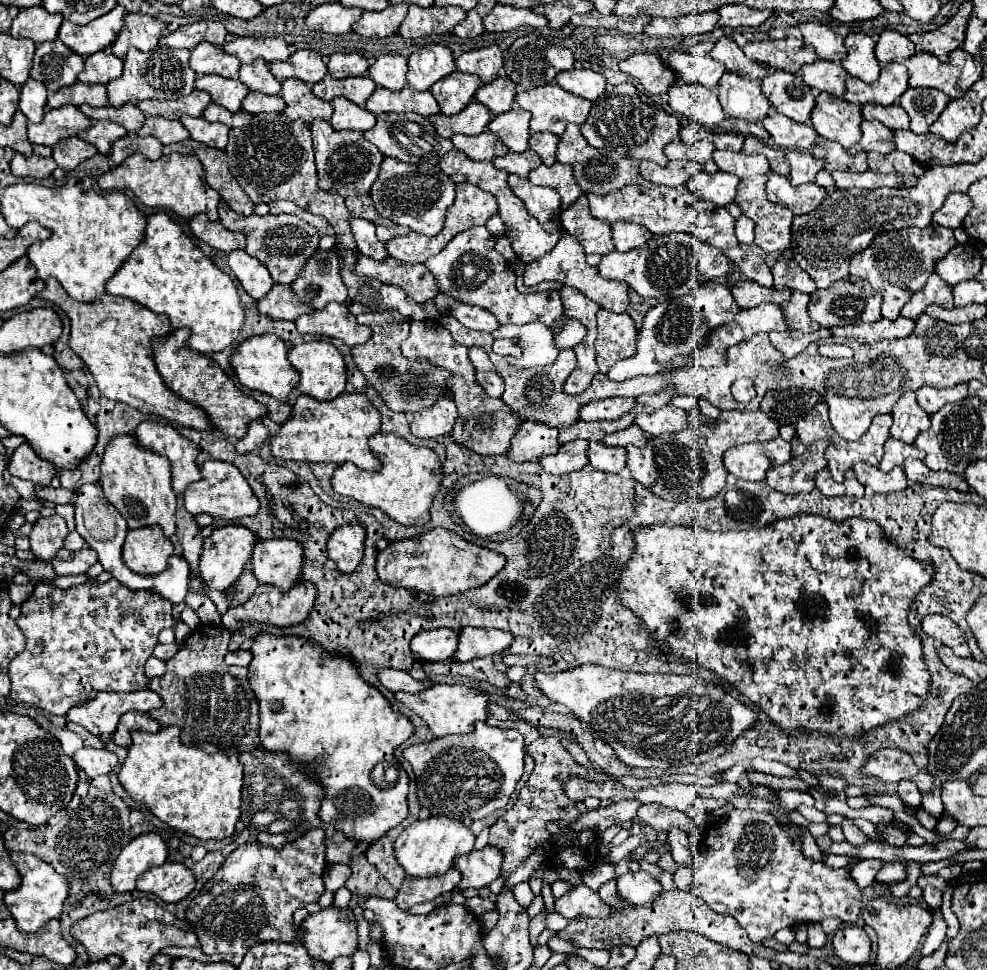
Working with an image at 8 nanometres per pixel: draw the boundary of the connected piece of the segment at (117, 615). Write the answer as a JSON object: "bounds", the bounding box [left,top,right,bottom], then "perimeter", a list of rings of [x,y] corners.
{"bounds":[10,579,190,715],"perimeter":[[[90,579],[70,589],[56,589],[52,585],[38,583],[32,595],[22,603],[22,613],[16,619],[16,625],[26,637],[26,649],[10,661],[10,699],[24,705],[36,705],[52,715],[66,715],[70,707],[94,699],[100,691],[132,693],[148,689],[150,679],[144,675],[144,663],[152,657],[158,633],[172,627],[177,641],[184,641],[190,635],[190,627],[182,621],[174,621],[170,611],[172,603],[160,595],[150,591],[132,591],[116,579],[106,583]]]}

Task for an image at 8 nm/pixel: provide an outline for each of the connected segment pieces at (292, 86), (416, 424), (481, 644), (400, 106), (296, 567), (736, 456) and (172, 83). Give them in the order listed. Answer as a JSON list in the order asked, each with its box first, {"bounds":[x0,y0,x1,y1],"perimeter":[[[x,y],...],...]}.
[{"bounds":[280,79,332,123],"perimeter":[[[286,79],[282,81],[280,97],[286,101],[286,117],[296,121],[302,119],[304,123],[312,123],[314,119],[330,119],[332,117],[332,105],[328,101],[322,101],[314,97],[308,83],[298,79]]]},{"bounds":[410,395,456,437],"perimeter":[[[442,395],[432,407],[426,407],[412,415],[410,431],[416,437],[440,437],[452,431],[456,421],[456,405],[450,395]]]},{"bounds":[456,627,514,661],"perimeter":[[[464,627],[460,633],[460,643],[456,651],[458,661],[472,661],[476,657],[488,657],[504,653],[514,641],[514,635],[498,629],[476,629]]]},{"bounds":[366,85,440,117],"perimeter":[[[406,85],[402,91],[388,91],[378,87],[366,101],[366,109],[374,115],[380,113],[402,113],[414,111],[424,117],[440,113],[438,103],[430,91],[416,91]]]},{"bounds":[252,539,304,591],"perimeter":[[[292,539],[258,541],[252,555],[252,571],[258,583],[268,583],[280,591],[290,589],[302,573],[304,549]]]},{"bounds":[724,437,792,481],"perimeter":[[[776,437],[774,441],[766,441],[766,443],[754,441],[726,451],[724,467],[736,479],[764,481],[766,471],[770,467],[784,465],[786,461],[790,461],[790,457],[792,457],[790,443],[786,443],[782,437]]]},{"bounds":[108,45,196,107],"perimeter":[[[158,45],[152,51],[128,49],[124,57],[124,73],[122,77],[110,81],[108,99],[114,107],[122,107],[126,103],[138,103],[142,99],[178,99],[186,97],[194,91],[196,73],[188,65],[190,51],[188,49],[170,49],[166,45]]]}]

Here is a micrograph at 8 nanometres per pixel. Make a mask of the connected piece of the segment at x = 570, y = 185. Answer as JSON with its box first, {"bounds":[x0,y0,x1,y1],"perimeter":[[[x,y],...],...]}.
{"bounds":[528,163,582,209],"perimeter":[[[554,163],[552,167],[540,165],[534,171],[530,171],[528,179],[534,185],[546,185],[546,187],[556,189],[562,197],[562,209],[570,207],[582,193],[578,183],[574,181],[574,173],[572,173],[570,165],[562,165],[562,163]]]}

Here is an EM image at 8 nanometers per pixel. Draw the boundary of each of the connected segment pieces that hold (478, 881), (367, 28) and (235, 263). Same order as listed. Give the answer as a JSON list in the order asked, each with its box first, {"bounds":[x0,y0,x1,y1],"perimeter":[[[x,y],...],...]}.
[{"bounds":[454,845,502,889],"perimeter":[[[492,845],[484,849],[474,849],[472,853],[458,857],[458,861],[454,861],[454,869],[462,873],[458,889],[466,887],[480,889],[484,885],[490,885],[500,875],[500,865],[502,865],[502,851]]]},{"bounds":[352,3,408,37],"perimeter":[[[408,3],[390,5],[386,11],[364,11],[362,17],[352,25],[358,35],[364,37],[388,37],[394,35],[406,17]]]},{"bounds":[228,249,274,301],"perimeter":[[[244,249],[228,253],[228,265],[236,279],[242,283],[242,287],[246,289],[246,293],[256,301],[262,299],[274,285],[268,269],[258,259],[250,257]]]}]

